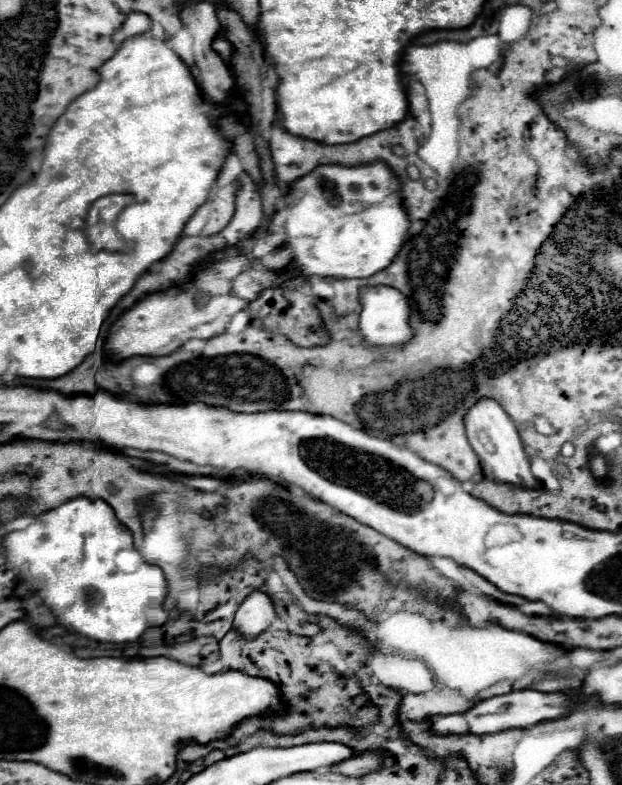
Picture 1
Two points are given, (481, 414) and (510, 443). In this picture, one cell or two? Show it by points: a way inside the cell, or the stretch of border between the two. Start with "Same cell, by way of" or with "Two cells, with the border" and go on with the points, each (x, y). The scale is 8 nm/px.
Same cell, by way of (494, 430)

